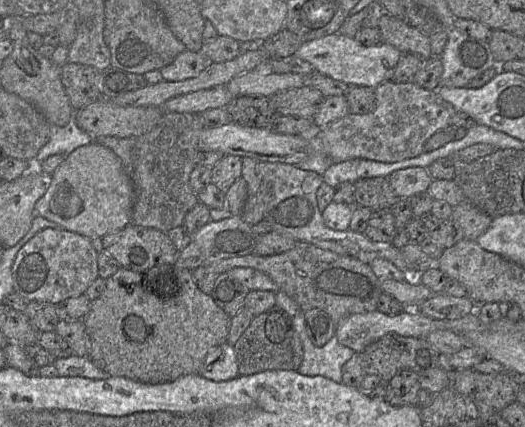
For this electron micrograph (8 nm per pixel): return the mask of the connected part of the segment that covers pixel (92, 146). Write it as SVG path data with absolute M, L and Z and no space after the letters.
M93 141L70 152L49 177L45 194L35 204L35 214L58 224L63 229L89 239L102 238L131 224L135 202L134 187L121 159L108 147Z

